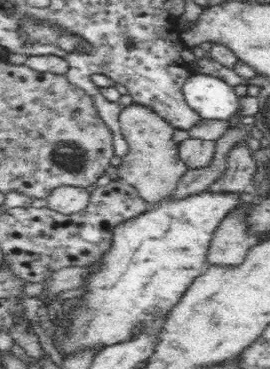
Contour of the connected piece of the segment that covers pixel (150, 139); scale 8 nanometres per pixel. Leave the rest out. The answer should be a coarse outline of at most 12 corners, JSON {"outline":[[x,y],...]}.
{"outline":[[146,105],[121,110],[120,180],[155,205],[189,169],[175,128]]}

